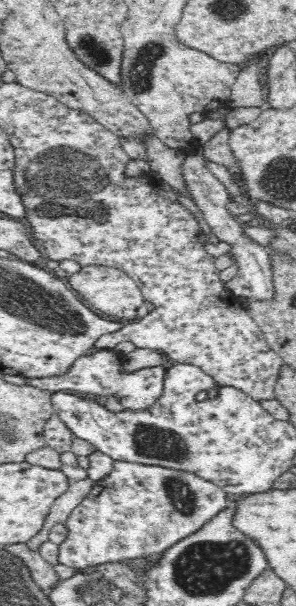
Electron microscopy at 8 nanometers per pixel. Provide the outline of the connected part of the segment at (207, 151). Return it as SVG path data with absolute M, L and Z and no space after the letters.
M222 128L215 133L208 141L202 146L203 155L209 161L210 164L220 164L228 168L228 172L232 174L232 178L236 180L238 188L241 189L240 201L243 203L250 203L250 194L245 187L245 179L243 179L243 173L241 173L241 167L239 167L238 160L235 159L231 147L229 144L229 135L231 130L228 128Z

